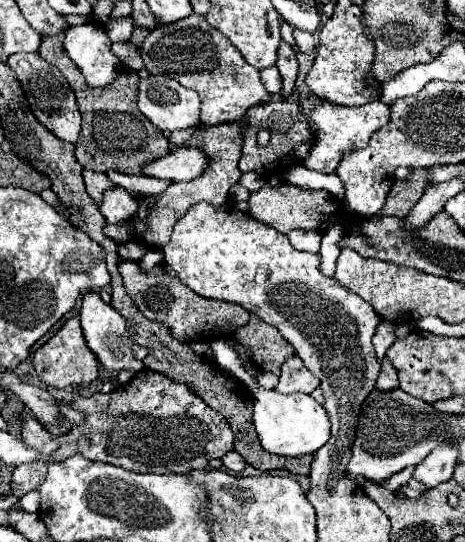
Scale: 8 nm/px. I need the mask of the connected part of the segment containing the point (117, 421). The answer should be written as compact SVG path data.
M144 369L132 377L130 383L124 385L124 389L114 389L112 393L96 393L92 397L82 397L79 393L73 394L71 406L84 412L86 418L80 427L70 431L64 437L52 439L48 437L48 431L38 421L26 421L22 429L24 441L32 445L34 449L40 449L40 455L44 459L52 461L64 461L72 455L82 455L90 461L104 461L118 467L124 467L128 471L140 471L140 473L190 473L200 471L208 467L210 459L222 459L228 451L232 451L234 435L230 431L230 425L226 419L208 407L196 393L192 393L186 385L174 381L172 377L166 377L158 371Z

